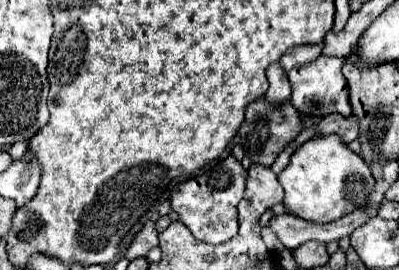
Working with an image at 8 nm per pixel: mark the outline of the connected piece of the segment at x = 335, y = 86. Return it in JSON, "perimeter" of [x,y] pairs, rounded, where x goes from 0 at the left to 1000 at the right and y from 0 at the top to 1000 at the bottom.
{"perimeter":[[[807,204],[772,241],[737,248],[722,263],[722,293],[732,315],[727,381],[742,396],[747,419],[777,426],[777,433],[812,433],[822,419],[852,419],[867,433],[882,426],[882,404],[872,381],[872,315],[857,278],[857,241],[862,241],[857,211],[812,211]]]}

